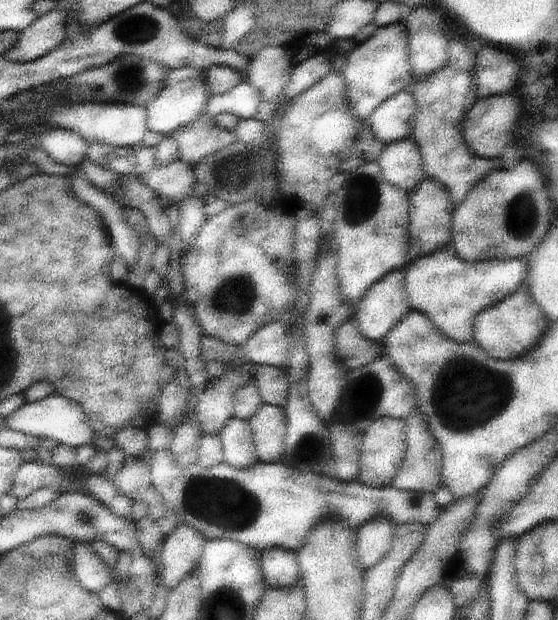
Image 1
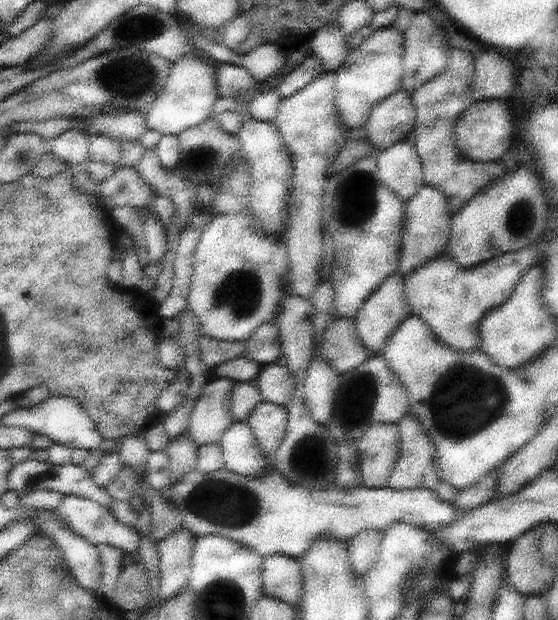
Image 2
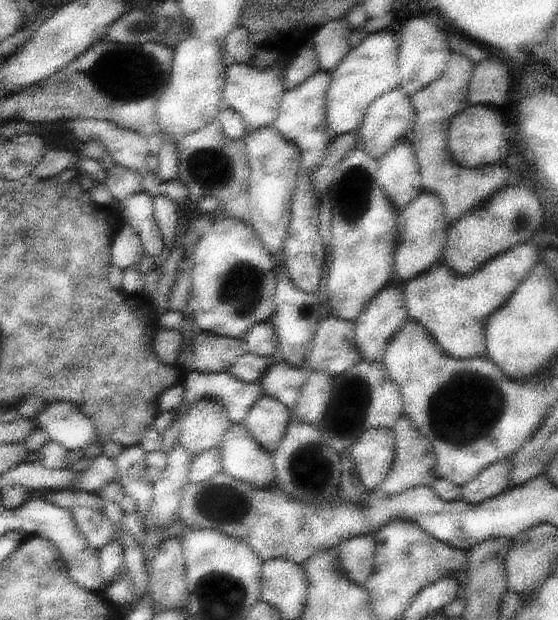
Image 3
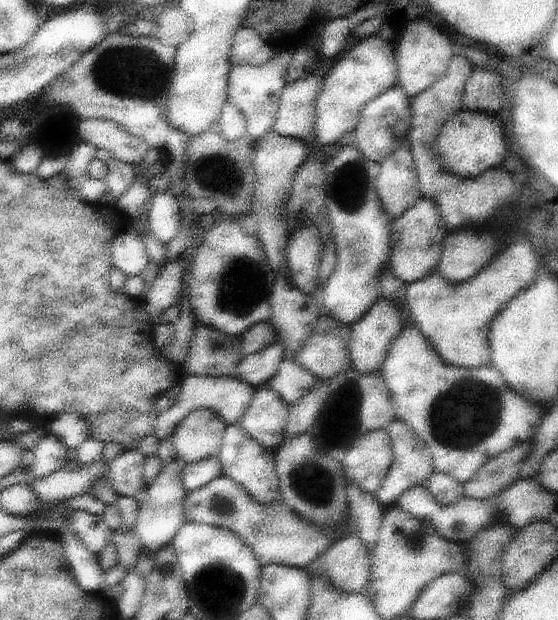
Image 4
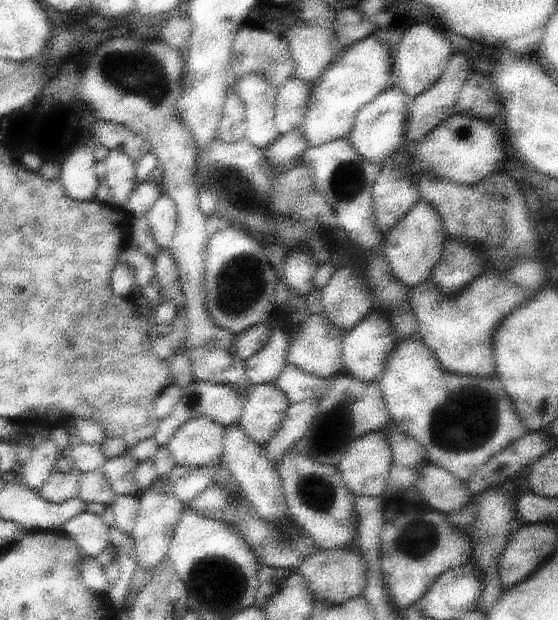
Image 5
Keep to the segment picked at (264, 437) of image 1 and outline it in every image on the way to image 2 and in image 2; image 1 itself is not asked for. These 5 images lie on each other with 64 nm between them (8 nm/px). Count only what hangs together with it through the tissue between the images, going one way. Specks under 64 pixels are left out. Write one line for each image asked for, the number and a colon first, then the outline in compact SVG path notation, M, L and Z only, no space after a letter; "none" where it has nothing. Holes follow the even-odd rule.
2: M263 400L249 418L249 426L261 446L261 454L275 460L279 446L287 440L289 432L289 408Z

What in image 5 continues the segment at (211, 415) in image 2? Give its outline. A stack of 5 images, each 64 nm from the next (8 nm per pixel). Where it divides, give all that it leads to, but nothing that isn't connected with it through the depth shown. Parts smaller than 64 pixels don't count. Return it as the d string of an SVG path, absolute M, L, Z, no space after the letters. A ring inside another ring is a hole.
M191 418L169 442L169 452L179 466L185 468L207 468L217 466L225 454L227 428L213 422L211 418Z

